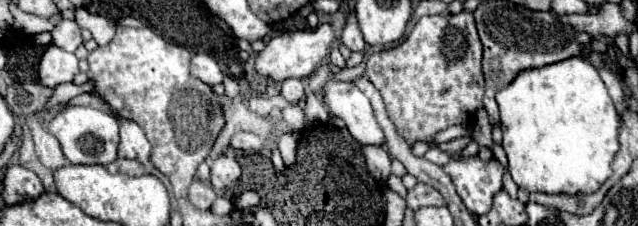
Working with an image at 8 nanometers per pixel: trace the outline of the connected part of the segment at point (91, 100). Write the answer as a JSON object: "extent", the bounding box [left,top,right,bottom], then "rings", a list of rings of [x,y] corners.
{"extent":[68,93,112,113],"rings":[[[82,93],[82,95],[74,97],[72,101],[68,101],[68,107],[70,107],[70,105],[88,105],[88,107],[98,107],[100,111],[112,113],[112,111],[106,107],[106,103],[102,103],[102,99],[98,99],[96,95],[90,95],[90,93]]]}

